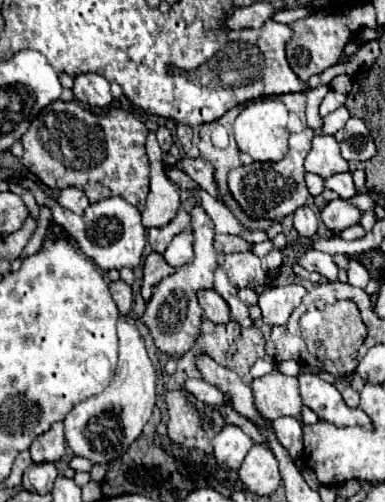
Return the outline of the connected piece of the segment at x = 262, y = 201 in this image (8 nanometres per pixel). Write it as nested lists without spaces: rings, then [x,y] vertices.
[[[305,128],[299,134],[291,134],[289,138],[289,152],[279,162],[253,162],[249,166],[239,166],[229,172],[227,184],[231,196],[237,200],[241,210],[249,218],[269,218],[269,220],[283,220],[287,214],[293,214],[297,208],[301,208],[307,198],[307,186],[305,186],[305,170],[303,160],[309,154],[313,130]]]

